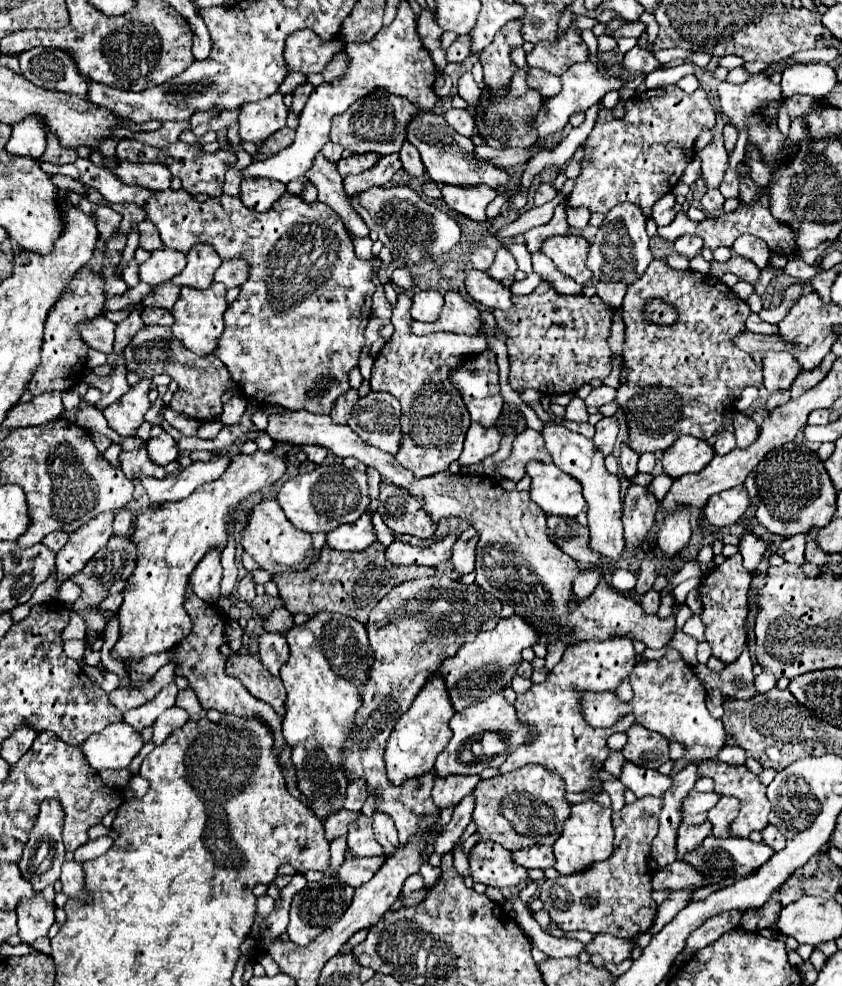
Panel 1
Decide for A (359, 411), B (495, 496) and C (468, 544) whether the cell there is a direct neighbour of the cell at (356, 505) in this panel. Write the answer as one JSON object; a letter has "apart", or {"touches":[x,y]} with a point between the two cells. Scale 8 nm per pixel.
{"A":"apart","B":{"touches":[336,456]},"C":"apart"}

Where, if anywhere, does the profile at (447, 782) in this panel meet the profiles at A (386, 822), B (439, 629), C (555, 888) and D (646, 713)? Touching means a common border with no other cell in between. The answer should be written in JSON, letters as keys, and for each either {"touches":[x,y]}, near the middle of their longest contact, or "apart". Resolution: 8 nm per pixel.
{"A":"apart","B":{"touches":[431,794]},"C":"apart","D":"apart"}

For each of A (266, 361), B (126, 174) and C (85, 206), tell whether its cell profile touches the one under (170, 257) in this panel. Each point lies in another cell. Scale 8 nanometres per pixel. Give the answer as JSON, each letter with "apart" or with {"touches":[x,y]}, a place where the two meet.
{"A":{"touches":[175,249]},"B":"apart","C":"apart"}

